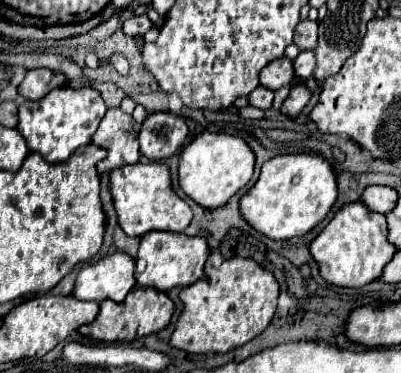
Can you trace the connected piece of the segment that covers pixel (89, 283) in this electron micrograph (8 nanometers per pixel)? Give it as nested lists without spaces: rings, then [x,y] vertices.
[[[125,252],[105,256],[95,264],[85,264],[75,282],[77,300],[121,302],[135,288],[135,260]]]

